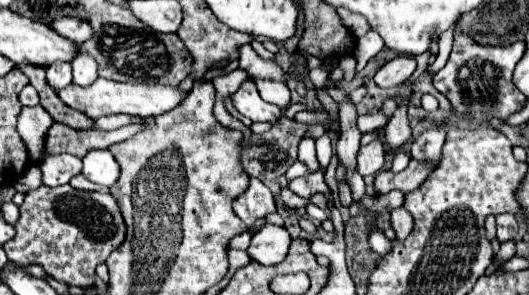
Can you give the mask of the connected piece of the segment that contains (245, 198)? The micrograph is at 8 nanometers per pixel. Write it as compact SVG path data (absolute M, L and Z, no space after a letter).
M251 179L249 189L241 197L235 199L233 209L247 227L251 227L255 219L277 211L273 193L259 179Z

